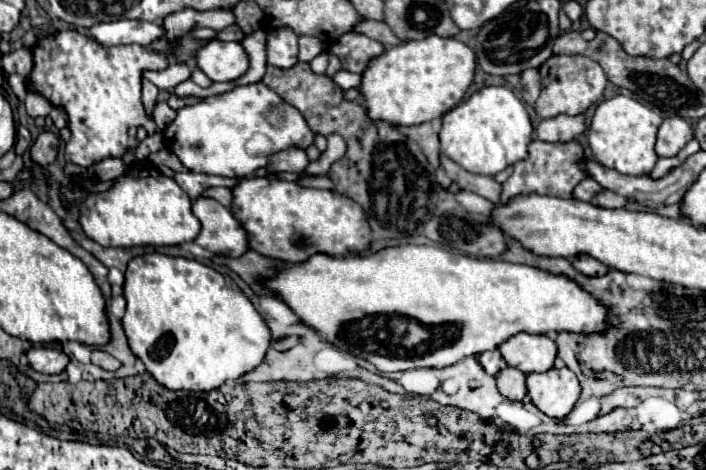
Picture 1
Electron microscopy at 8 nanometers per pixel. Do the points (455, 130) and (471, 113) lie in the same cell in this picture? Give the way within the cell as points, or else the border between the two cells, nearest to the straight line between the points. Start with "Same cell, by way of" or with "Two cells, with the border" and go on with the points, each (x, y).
Same cell, by way of (464, 123)

